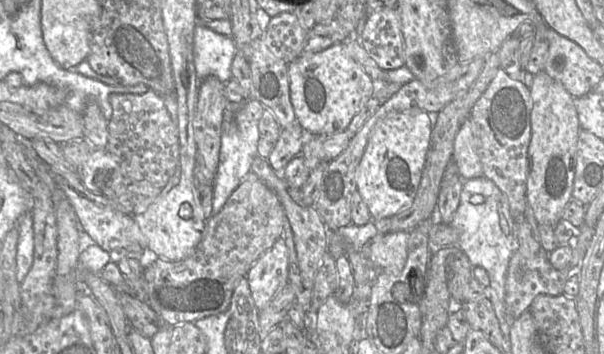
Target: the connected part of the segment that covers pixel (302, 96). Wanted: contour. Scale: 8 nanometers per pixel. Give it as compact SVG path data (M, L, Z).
M336 43L314 54L301 54L288 64L291 103L296 121L307 134L345 131L353 117L374 96L374 82L348 54L344 43Z

